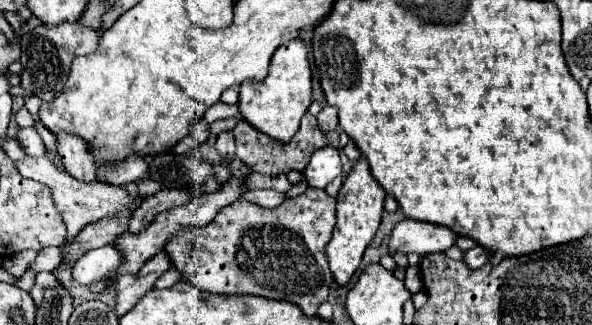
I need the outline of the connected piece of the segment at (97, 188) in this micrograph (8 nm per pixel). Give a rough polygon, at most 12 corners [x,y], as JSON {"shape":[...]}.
{"shape":[[44,157],[16,162],[46,183],[68,227],[68,245],[88,223],[134,207],[124,187],[78,183]]}

